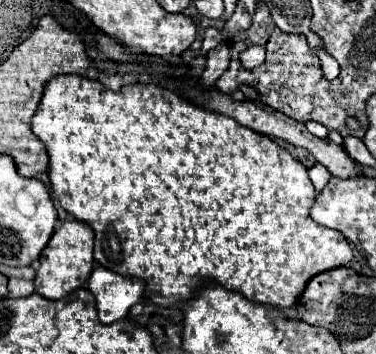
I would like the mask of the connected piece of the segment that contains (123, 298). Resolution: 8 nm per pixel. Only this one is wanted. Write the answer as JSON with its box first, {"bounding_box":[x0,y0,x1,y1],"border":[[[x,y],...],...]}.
{"bounding_box":[87,267,145,325],"border":[[[97,267],[91,273],[87,287],[97,301],[97,319],[109,325],[123,319],[129,309],[141,301],[145,283],[139,279],[119,277],[109,269]]]}

